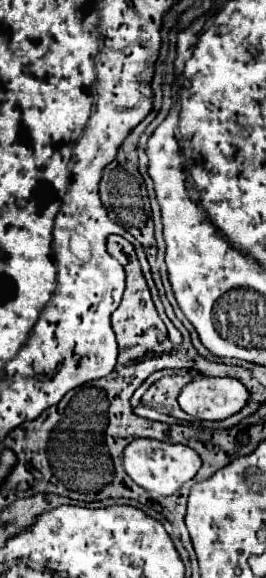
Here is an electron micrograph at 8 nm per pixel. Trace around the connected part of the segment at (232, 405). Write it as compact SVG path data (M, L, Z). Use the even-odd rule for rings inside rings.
M198 376L178 396L180 408L196 420L224 420L240 412L250 400L250 392L234 378Z

